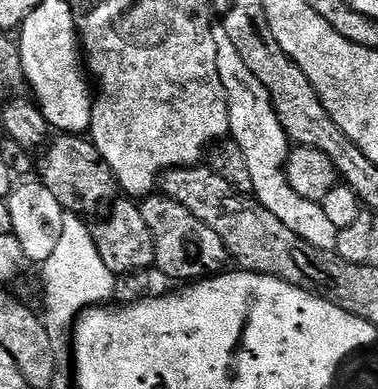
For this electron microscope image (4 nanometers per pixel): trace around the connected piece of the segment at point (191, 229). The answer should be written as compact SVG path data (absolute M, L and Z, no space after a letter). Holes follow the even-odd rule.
M152 194L139 204L141 218L149 226L149 234L153 234L153 250L155 251L154 267L159 268L163 276L179 282L198 282L212 274L219 274L228 267L229 257L225 242L201 218L189 214L185 206ZM227 264L227 265L226 265Z

